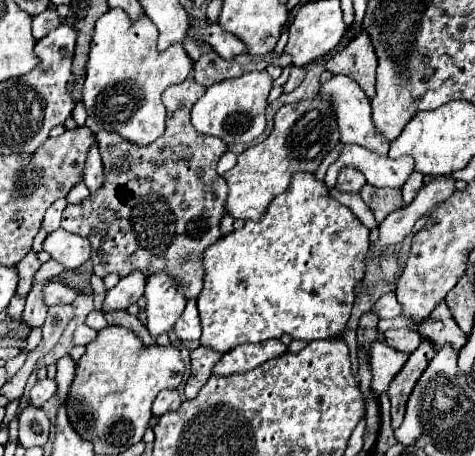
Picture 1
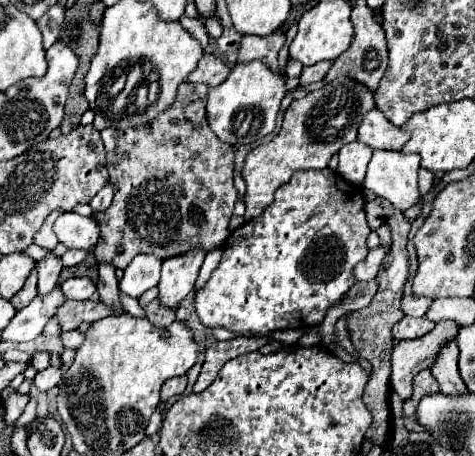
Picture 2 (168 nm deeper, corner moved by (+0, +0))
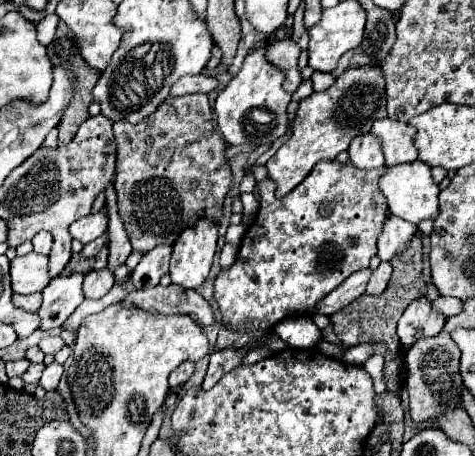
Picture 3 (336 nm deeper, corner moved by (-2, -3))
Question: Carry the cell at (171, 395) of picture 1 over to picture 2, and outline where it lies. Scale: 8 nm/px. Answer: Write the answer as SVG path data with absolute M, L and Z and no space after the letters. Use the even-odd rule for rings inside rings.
M185 376L183 378L175 378L175 380L173 378L167 380L163 384L163 388L161 388L161 402L167 402L167 400L171 400L175 396L181 396L185 386L187 386L187 378Z

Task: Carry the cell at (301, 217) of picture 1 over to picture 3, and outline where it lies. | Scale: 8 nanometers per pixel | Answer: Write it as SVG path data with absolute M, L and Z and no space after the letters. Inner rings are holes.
M319 161L313 173L281 199L275 195L275 181L269 177L263 179L257 185L261 195L259 213L253 225L247 227L239 257L231 269L221 271L215 279L215 301L223 325L233 327L235 331L255 331L269 329L293 313L297 317L311 315L321 297L337 289L351 273L367 269L371 257L377 253L377 237L389 217L387 201L379 189L381 173L385 173L385 167L357 169L351 161Z

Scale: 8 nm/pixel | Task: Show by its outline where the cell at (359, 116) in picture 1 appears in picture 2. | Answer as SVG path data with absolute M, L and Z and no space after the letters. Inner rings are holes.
M373 108L363 116L357 130L357 140L371 148L401 150L401 146L407 142L407 134L387 122L387 118L377 108Z

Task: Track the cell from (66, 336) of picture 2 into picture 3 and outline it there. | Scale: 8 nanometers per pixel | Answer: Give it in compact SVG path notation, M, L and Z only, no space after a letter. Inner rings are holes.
M45 337L45 339L41 339L41 343L39 343L39 349L43 351L43 353L57 353L59 349L63 349L63 339L61 337Z

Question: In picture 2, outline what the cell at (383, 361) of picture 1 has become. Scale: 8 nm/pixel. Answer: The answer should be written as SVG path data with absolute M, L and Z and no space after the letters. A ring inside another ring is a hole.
M439 322L429 334L419 340L401 340L391 350L391 388L405 400L411 396L413 376L429 368L439 346L457 336L457 326L453 322Z

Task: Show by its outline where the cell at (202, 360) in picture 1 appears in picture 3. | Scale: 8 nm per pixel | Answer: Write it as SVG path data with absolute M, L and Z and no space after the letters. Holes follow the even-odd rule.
M239 349L215 351L211 355L211 361L209 361L209 369L207 369L207 375L203 381L203 389L211 389L225 373L229 373L233 367L241 365L241 359L243 359L243 355Z

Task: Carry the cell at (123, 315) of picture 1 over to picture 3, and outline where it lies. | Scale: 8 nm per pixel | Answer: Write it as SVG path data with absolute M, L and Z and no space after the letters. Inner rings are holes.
M115 179L107 185L107 207L109 207L109 271L115 271L117 265L125 263L131 255L133 247L123 227L119 209L117 209L117 195L115 195Z

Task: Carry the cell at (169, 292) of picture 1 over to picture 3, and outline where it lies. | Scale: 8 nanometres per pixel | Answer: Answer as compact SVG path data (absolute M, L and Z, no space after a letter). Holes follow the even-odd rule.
M201 217L191 227L187 227L177 237L177 245L173 245L169 269L171 281L185 289L197 289L209 275L217 237L219 225L213 225L213 221L207 217Z

